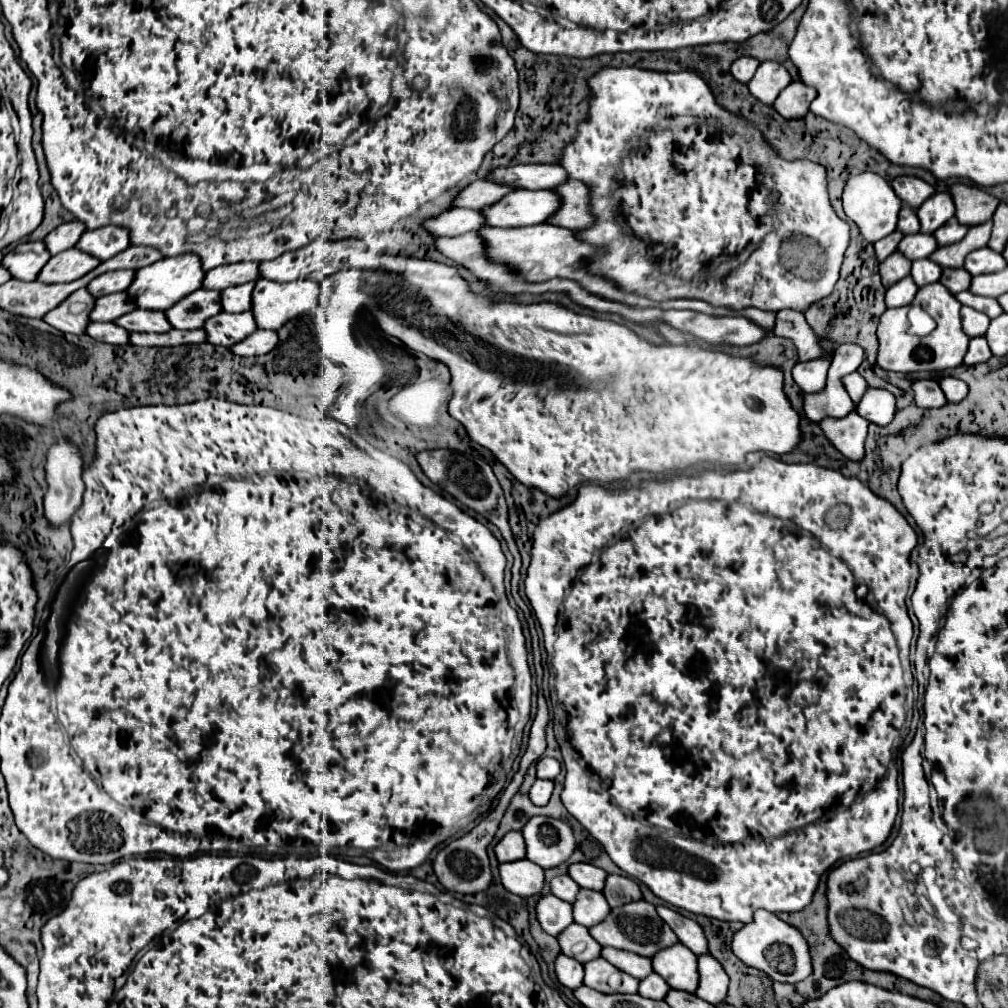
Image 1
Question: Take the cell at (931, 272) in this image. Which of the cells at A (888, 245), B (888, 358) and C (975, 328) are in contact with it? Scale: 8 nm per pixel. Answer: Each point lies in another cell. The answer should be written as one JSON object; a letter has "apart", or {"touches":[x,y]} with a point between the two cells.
{"A":"apart","B":{"touches":[929,283]},"C":"apart"}

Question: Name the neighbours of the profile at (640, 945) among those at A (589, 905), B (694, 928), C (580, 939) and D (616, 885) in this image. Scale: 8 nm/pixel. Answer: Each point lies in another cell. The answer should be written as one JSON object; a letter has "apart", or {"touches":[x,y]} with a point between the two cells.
{"A":{"touches":[602,919]},"B":{"touches":[667,924]},"C":{"touches":[595,938]},"D":{"touches":[627,904]}}

